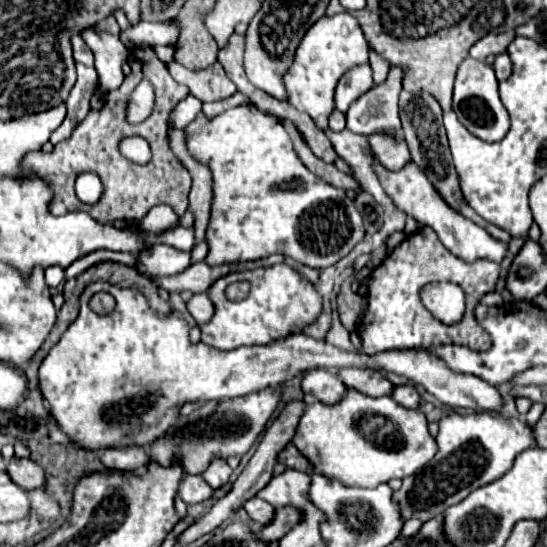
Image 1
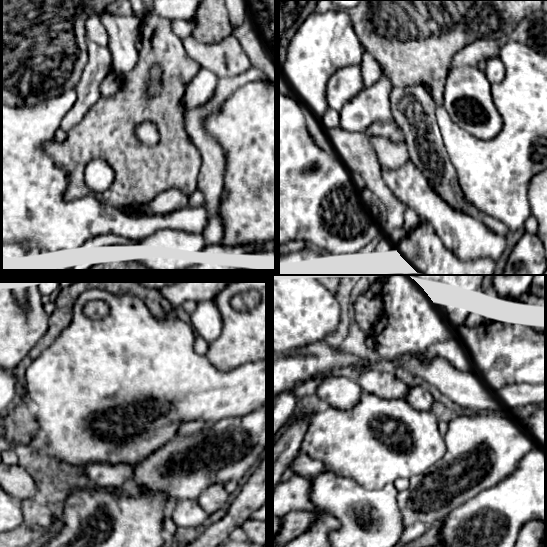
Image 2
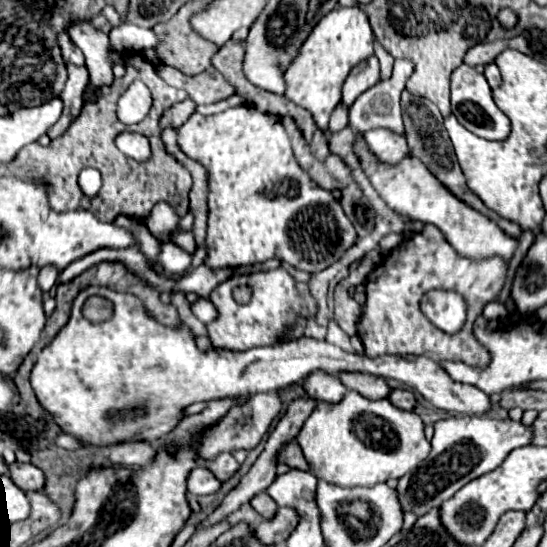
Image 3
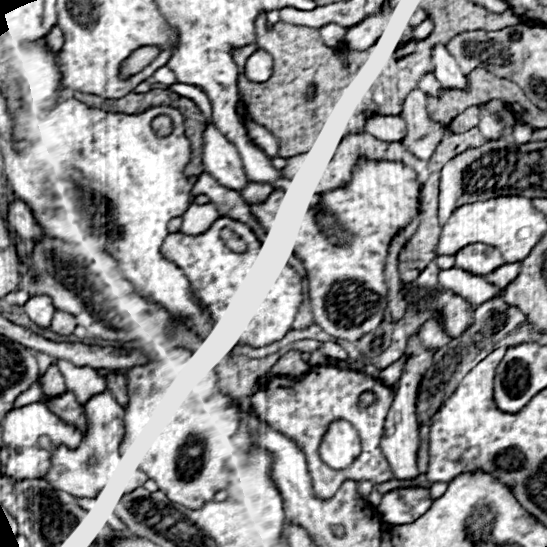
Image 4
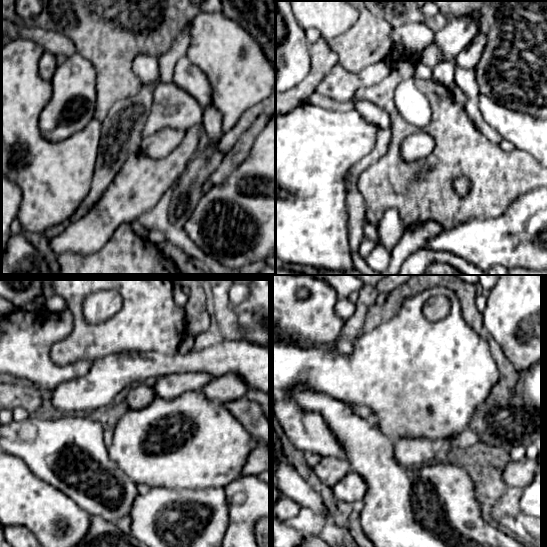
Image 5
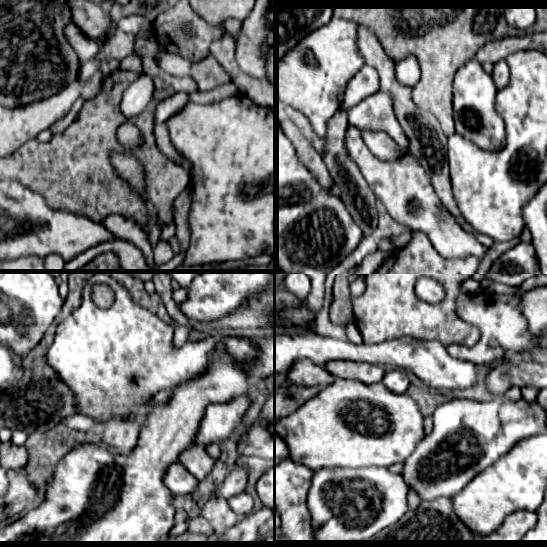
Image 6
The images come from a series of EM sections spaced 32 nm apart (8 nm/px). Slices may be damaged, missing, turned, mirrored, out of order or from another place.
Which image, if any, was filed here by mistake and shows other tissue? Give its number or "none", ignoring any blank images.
none

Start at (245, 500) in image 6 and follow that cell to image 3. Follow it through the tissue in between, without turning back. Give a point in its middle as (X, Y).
(265, 506)

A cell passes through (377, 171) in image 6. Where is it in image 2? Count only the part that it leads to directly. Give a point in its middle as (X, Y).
(469, 238)

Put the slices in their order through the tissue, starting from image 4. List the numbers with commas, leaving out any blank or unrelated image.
4, 2, 1, 3, 5, 6

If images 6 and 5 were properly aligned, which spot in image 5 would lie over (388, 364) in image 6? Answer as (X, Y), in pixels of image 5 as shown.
(151, 376)

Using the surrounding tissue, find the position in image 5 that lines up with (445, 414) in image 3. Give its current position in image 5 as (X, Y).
(91, 416)

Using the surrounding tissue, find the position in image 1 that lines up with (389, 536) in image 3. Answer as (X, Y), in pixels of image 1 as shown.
(392, 536)

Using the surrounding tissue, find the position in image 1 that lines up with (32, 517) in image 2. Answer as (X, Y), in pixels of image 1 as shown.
(45, 509)

